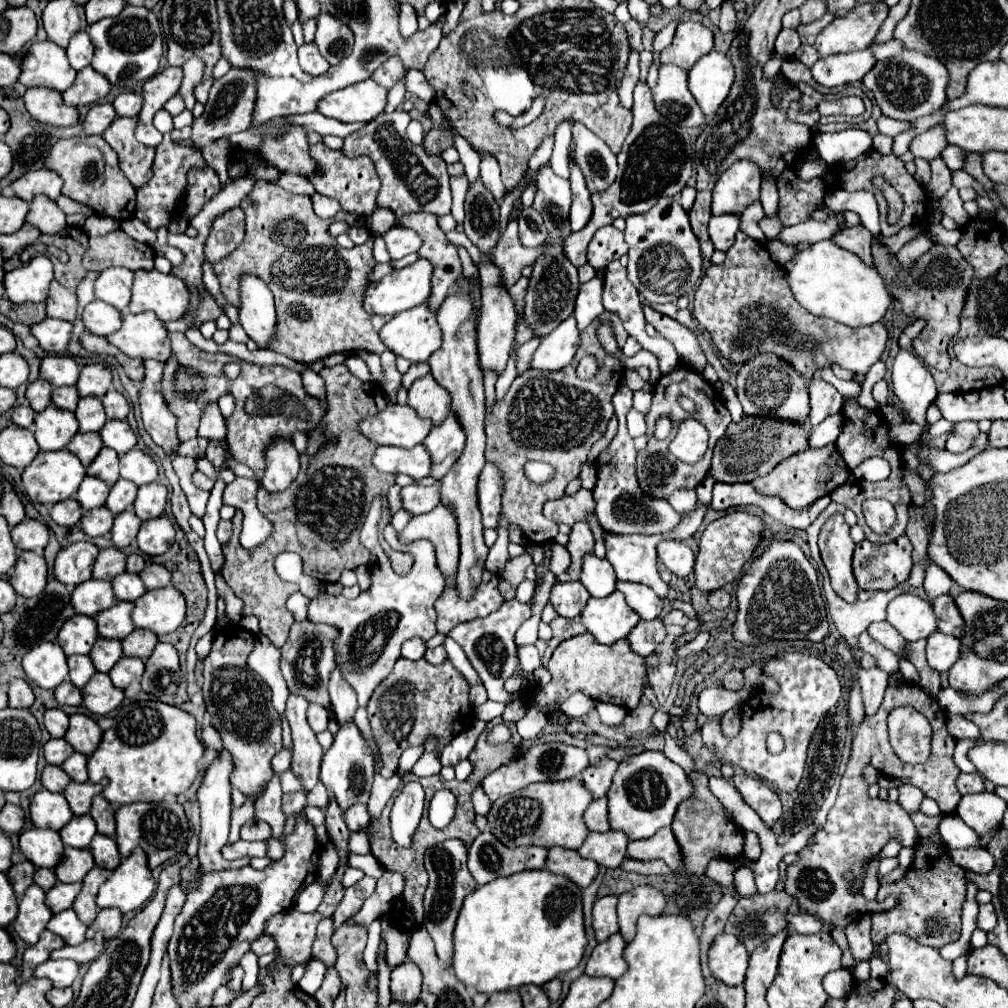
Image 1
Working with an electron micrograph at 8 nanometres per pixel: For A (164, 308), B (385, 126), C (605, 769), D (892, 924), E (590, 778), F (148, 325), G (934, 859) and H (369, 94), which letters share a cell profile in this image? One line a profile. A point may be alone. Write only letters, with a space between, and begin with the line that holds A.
A
B
C E
D G
F
H

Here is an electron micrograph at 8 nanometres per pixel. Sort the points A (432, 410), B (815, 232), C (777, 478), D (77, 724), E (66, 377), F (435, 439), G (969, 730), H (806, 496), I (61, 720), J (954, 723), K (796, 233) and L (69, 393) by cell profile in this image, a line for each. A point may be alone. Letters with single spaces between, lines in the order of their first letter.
A
B K
C H
D
E
F
G J
I
L

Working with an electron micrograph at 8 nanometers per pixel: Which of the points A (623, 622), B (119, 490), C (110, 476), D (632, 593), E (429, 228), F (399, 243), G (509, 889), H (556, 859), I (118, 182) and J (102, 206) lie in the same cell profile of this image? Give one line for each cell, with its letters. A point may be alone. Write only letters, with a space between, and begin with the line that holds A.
A
B
C
D
E
F
G
H
I J

